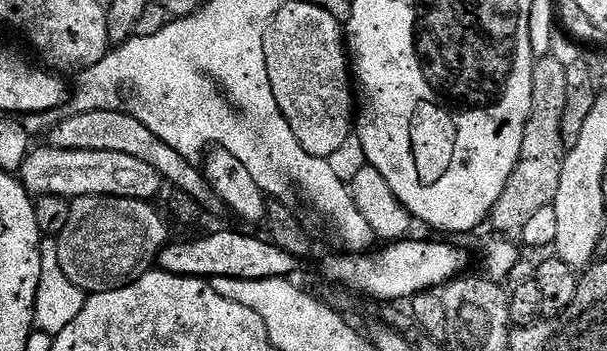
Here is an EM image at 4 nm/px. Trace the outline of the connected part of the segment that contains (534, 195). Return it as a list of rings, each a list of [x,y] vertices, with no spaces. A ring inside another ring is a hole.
[[[550,54],[535,61],[533,105],[525,125],[519,160],[489,216],[490,226],[495,226],[499,233],[522,232],[525,221],[529,221],[533,213],[554,204],[557,185],[561,185],[561,169],[569,150],[561,133],[561,117],[565,113],[565,93],[569,89],[569,81],[567,63],[555,58],[554,54]]]

